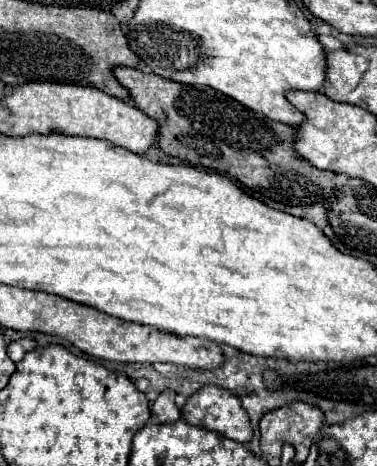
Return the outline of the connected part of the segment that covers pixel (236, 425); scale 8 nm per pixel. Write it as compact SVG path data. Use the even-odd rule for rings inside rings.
M208 384L208 386L202 386L196 394L192 394L184 408L182 408L182 418L188 422L188 424L194 424L194 426L200 426L200 428L206 428L206 430L214 430L230 440L236 440L236 442L250 442L252 440L252 428L250 428L250 418L246 414L246 410L242 408L240 400L226 388L220 388L220 386L214 386L214 384Z

